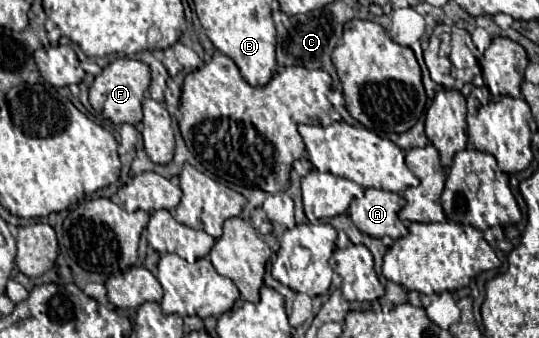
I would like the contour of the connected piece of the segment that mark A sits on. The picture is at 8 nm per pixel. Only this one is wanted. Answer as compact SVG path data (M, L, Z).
M366 189L362 199L354 199L348 207L352 223L366 235L399 239L408 234L408 227L398 219L398 211L404 207L404 197L392 191Z

